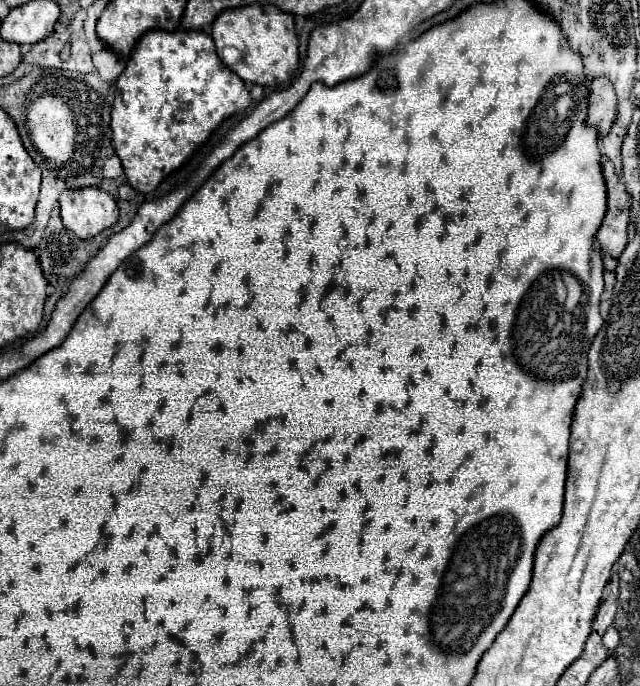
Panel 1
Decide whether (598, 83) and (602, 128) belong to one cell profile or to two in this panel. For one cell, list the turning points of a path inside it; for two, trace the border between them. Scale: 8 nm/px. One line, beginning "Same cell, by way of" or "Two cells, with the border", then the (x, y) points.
Same cell, by way of (605, 123)

